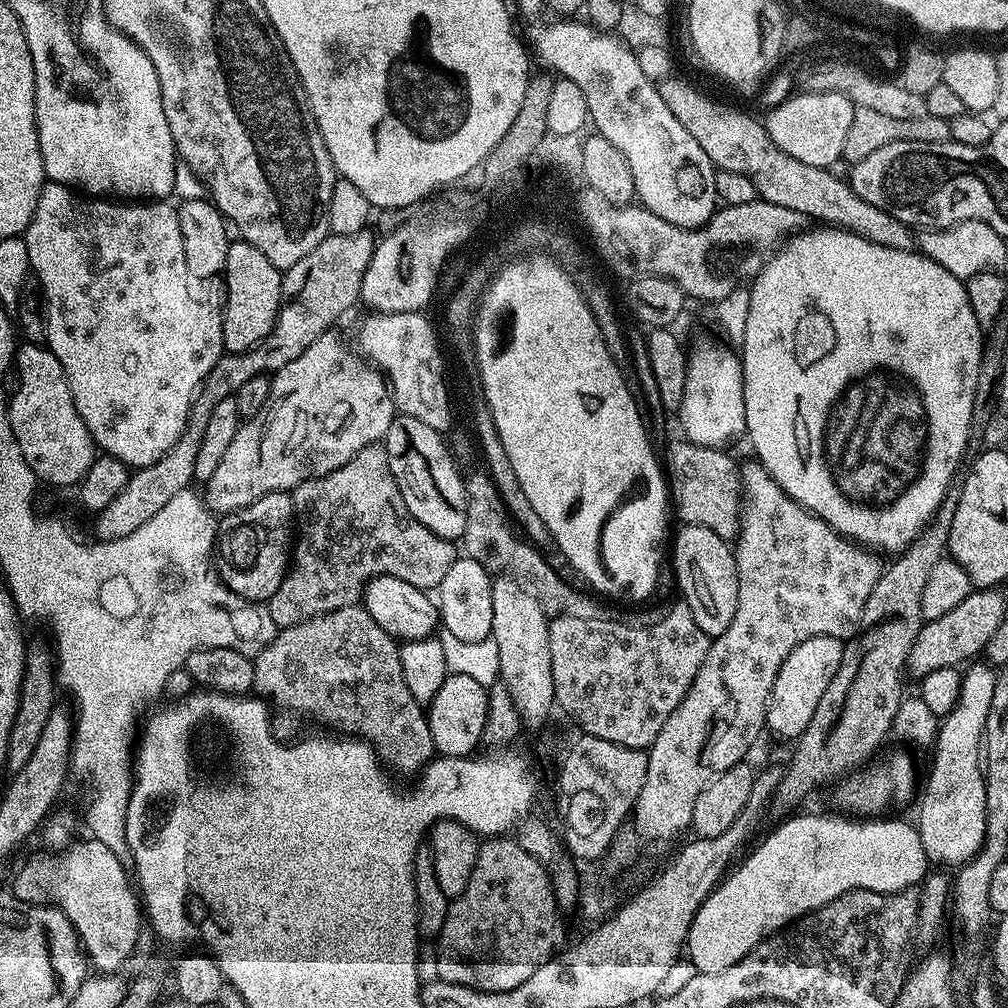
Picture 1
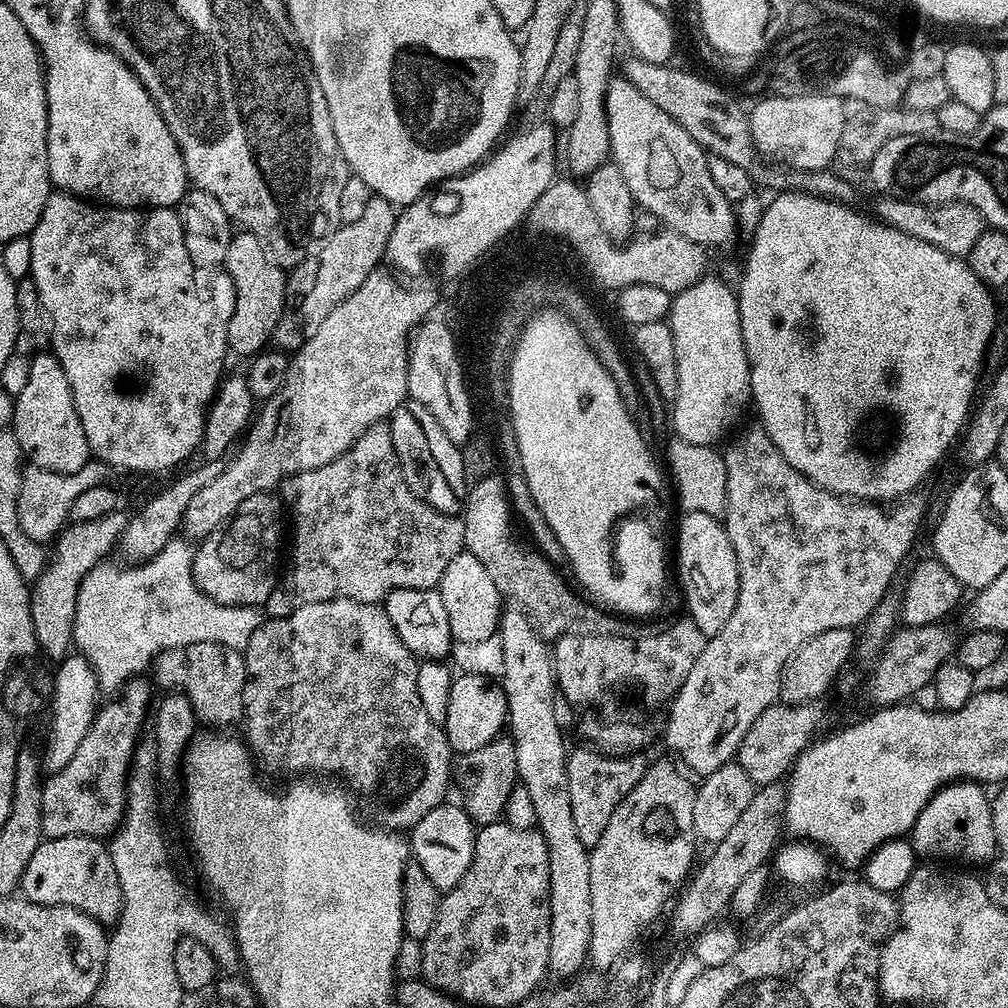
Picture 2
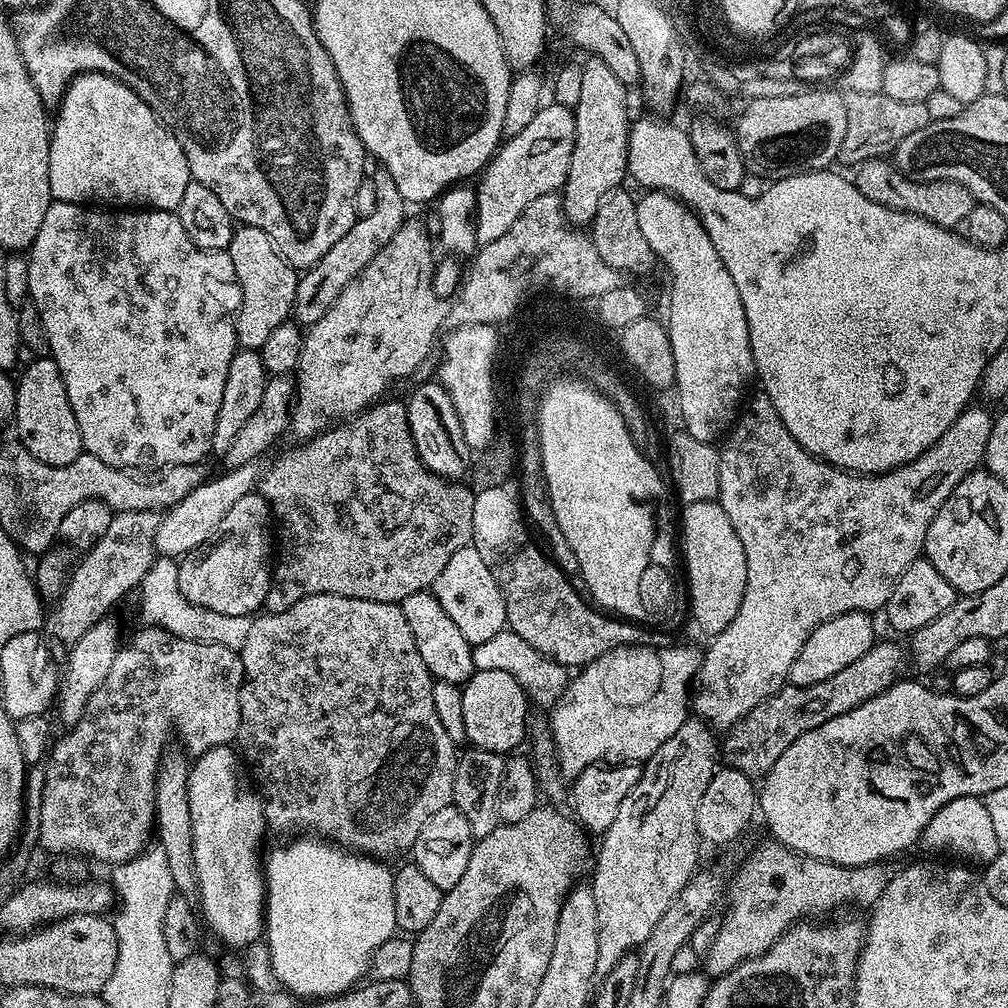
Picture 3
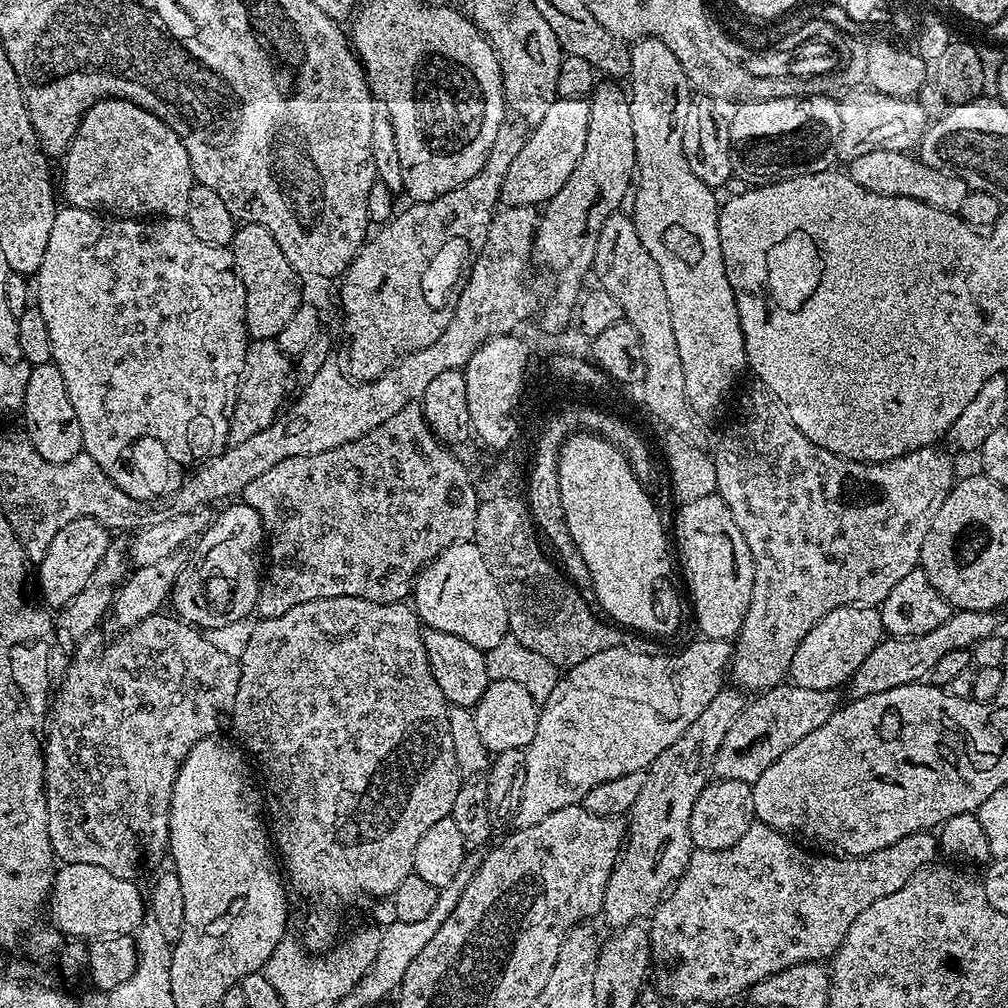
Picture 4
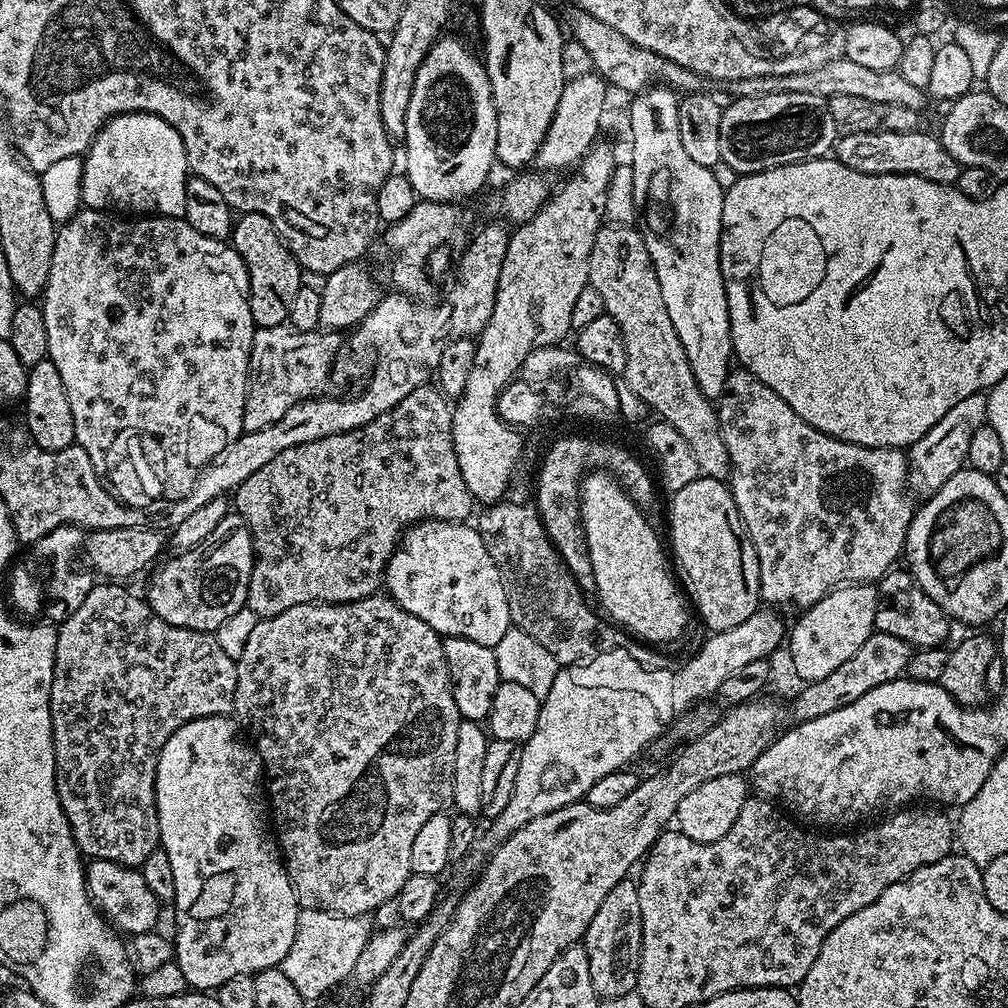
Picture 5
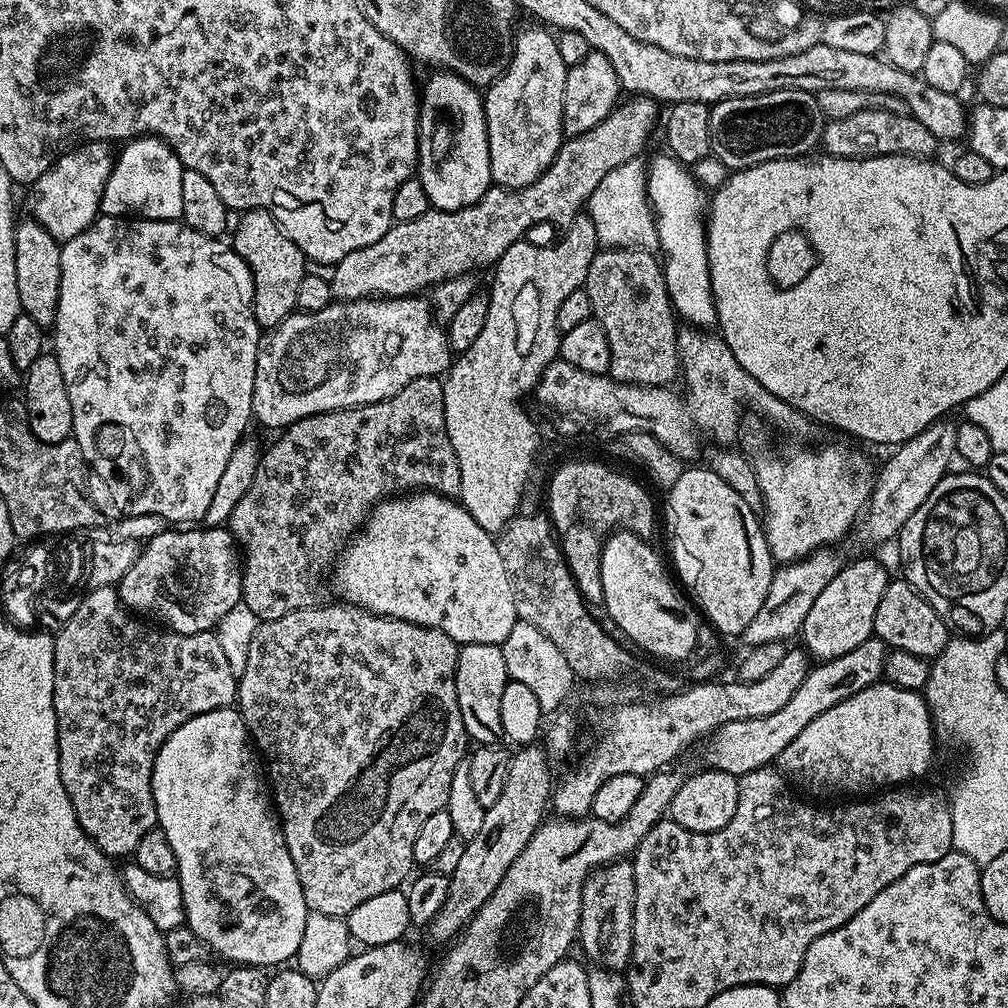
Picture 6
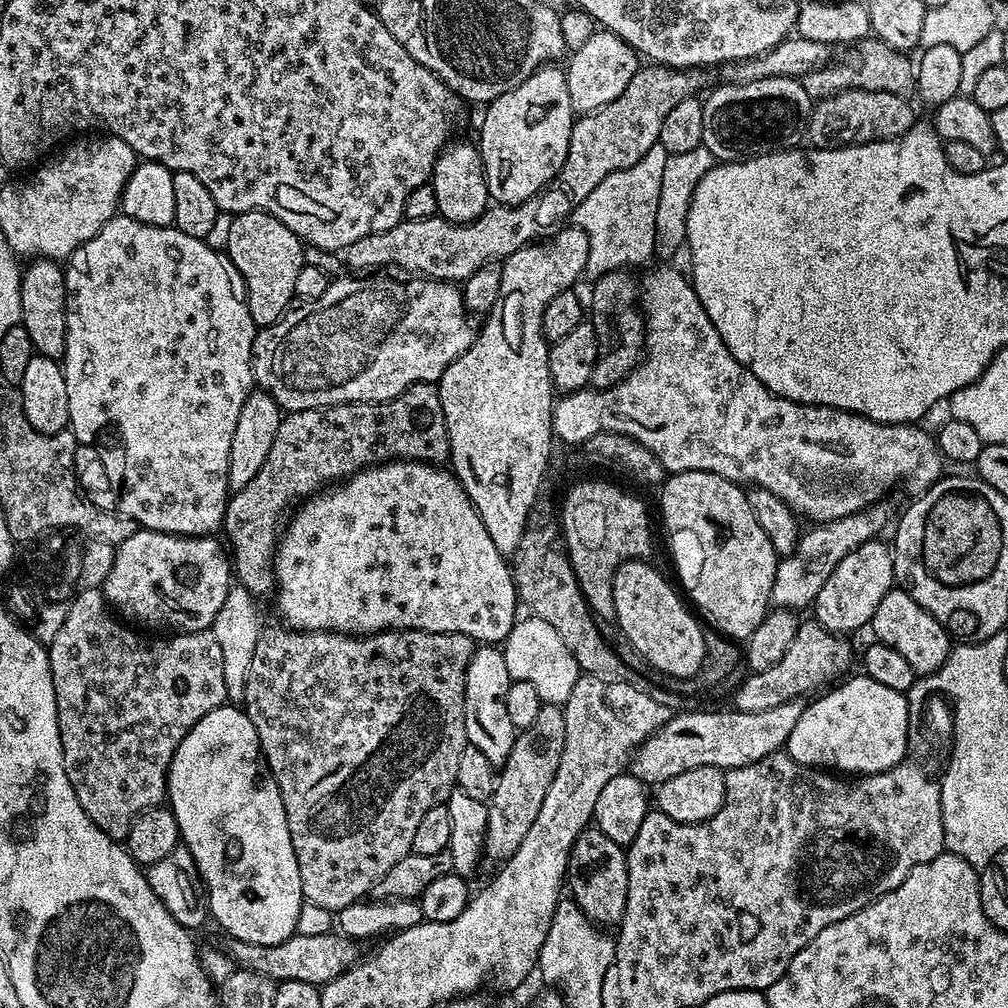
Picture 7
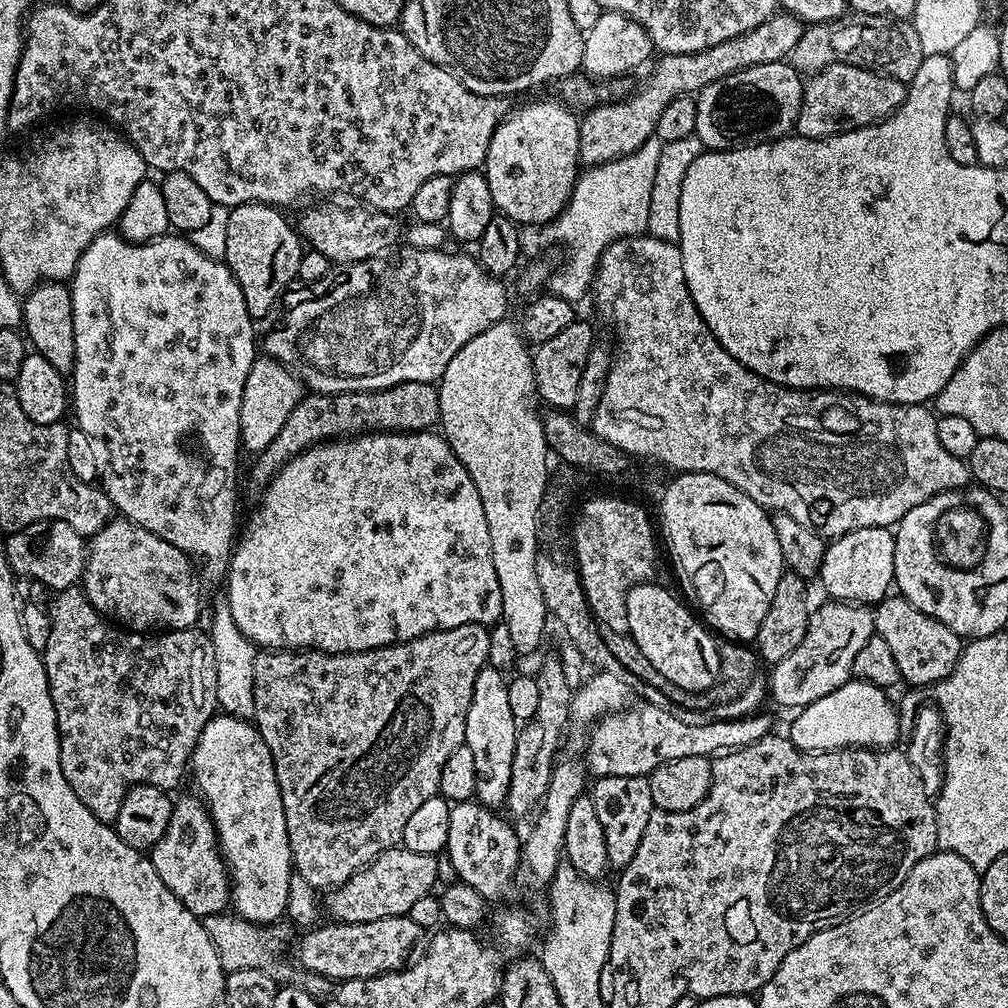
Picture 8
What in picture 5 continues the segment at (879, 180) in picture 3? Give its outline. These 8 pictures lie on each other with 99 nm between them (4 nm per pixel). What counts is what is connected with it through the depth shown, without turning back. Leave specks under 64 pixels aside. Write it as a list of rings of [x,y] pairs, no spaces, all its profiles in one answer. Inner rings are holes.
[[[846,132],[836,141],[835,159],[842,161],[850,170],[866,174],[914,174],[930,182],[955,185],[960,176],[961,164],[942,146],[939,135],[928,132]]]

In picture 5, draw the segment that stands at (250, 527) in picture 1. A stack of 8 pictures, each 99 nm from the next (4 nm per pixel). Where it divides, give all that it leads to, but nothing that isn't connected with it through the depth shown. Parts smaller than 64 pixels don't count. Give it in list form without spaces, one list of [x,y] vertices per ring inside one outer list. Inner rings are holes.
[[[230,514],[222,518],[222,522],[218,522],[218,527],[198,546],[185,552],[172,554],[168,561],[165,559],[151,573],[153,576],[148,584],[147,602],[154,610],[154,614],[158,614],[162,622],[170,622],[170,626],[182,626],[199,632],[215,633],[216,629],[225,624],[231,616],[238,614],[240,608],[247,605],[253,559],[252,535],[246,522],[242,517]]]

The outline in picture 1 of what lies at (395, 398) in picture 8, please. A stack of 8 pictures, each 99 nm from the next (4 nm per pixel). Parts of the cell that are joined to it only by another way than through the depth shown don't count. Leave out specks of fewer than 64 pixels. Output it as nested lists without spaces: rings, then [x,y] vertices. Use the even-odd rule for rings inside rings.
[[[377,442],[358,450],[358,454],[354,454],[354,458],[350,458],[350,462],[338,466],[338,470],[334,470],[330,474],[319,476],[313,480],[304,480],[297,488],[292,489],[290,495],[294,513],[294,547],[290,552],[290,563],[288,571],[284,573],[282,586],[278,586],[278,590],[274,590],[272,597],[266,601],[266,606],[270,610],[270,618],[274,618],[277,629],[301,624],[315,616],[325,616],[327,612],[342,610],[351,604],[359,605],[364,594],[365,584],[369,580],[373,580],[375,576],[402,578],[402,582],[410,582],[410,586],[418,586],[425,590],[439,589],[442,578],[446,578],[446,570],[450,570],[452,563],[458,559],[458,548],[453,541],[438,538],[430,530],[426,530],[426,526],[422,526],[422,522],[418,522],[418,518],[414,518],[410,514],[410,510],[402,498],[402,490],[398,490],[398,482],[394,482],[394,474],[390,474],[388,452],[384,449],[383,443]]]

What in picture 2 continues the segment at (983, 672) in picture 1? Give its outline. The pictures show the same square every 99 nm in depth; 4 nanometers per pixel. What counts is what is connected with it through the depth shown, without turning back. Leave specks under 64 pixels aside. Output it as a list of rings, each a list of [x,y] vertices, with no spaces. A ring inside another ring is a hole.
[[[957,782],[946,784],[932,795],[930,802],[918,814],[910,833],[910,843],[917,857],[929,856],[932,862],[956,862],[961,860],[961,865],[980,864],[991,861],[997,855],[996,835],[994,834],[994,822],[992,821],[992,802],[987,792],[981,785],[975,782]]]

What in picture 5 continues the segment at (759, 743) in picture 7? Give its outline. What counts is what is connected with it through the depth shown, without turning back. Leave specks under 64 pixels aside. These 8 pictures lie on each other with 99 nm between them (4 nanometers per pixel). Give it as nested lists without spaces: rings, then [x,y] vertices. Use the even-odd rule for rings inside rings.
[[[873,631],[872,636],[866,638],[866,642],[862,642],[860,649],[854,653],[854,658],[842,662],[842,666],[838,666],[838,670],[833,670],[831,674],[826,674],[826,678],[813,680],[801,687],[804,689],[792,700],[792,716],[796,719],[793,721],[797,725],[802,725],[814,718],[822,718],[822,714],[831,714],[834,710],[842,710],[842,706],[850,706],[850,702],[858,702],[858,698],[862,698],[862,694],[874,690],[874,686],[886,686],[886,682],[901,679],[907,673],[913,651],[912,645],[902,642],[902,638],[894,638],[894,634]]]

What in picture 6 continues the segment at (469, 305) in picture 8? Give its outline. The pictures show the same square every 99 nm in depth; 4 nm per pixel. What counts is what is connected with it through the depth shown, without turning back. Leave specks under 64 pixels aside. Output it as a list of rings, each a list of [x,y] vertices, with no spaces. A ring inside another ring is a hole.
[[[390,296],[366,300],[342,300],[317,312],[295,311],[275,328],[261,335],[254,374],[252,415],[264,428],[283,430],[294,421],[319,412],[337,412],[363,404],[382,402],[419,376],[439,377],[454,360],[445,329],[436,325],[434,308],[427,299]]]

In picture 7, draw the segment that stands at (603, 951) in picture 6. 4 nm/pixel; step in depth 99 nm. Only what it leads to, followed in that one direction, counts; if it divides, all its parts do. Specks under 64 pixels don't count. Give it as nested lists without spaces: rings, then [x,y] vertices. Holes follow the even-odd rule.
[[[595,826],[585,828],[572,847],[572,853],[568,859],[568,874],[566,877],[566,888],[570,891],[571,899],[576,901],[583,912],[589,916],[593,924],[597,926],[608,926],[604,924],[619,925],[620,919],[626,910],[626,890],[628,889],[628,853],[618,842],[606,838],[602,830]]]

